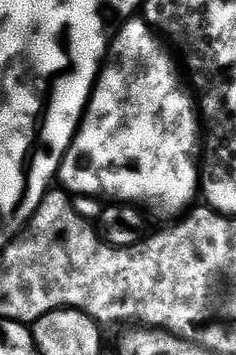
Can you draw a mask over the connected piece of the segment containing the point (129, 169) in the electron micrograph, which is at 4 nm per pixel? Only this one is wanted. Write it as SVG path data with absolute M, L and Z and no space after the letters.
M143 18L125 19L115 29L108 46L108 55L96 78L96 87L92 89L92 97L84 109L84 118L60 164L58 180L65 184L61 185L69 193L112 196L108 198L120 202L140 202L136 200L176 200L195 188L197 191L198 160L192 155L198 152L196 139L199 136L201 139L202 124L198 119L193 93L191 96L184 89L180 72L163 43L165 41Z

